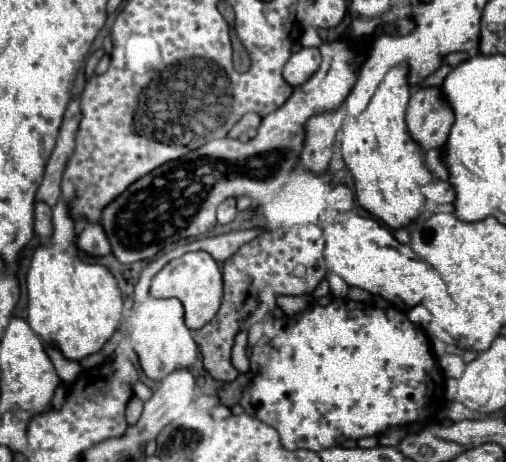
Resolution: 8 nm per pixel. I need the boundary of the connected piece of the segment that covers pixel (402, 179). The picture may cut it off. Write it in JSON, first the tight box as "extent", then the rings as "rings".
{"extent":[340,65,436,229],"rings":[[[398,65],[390,69],[376,93],[370,97],[366,111],[358,117],[347,117],[341,126],[340,171],[346,169],[354,175],[356,199],[370,215],[378,217],[390,229],[402,229],[414,221],[416,213],[424,211],[426,197],[420,187],[436,177],[426,167],[426,151],[410,137],[406,127],[406,107],[410,99],[410,87],[406,81],[408,67]]]}

